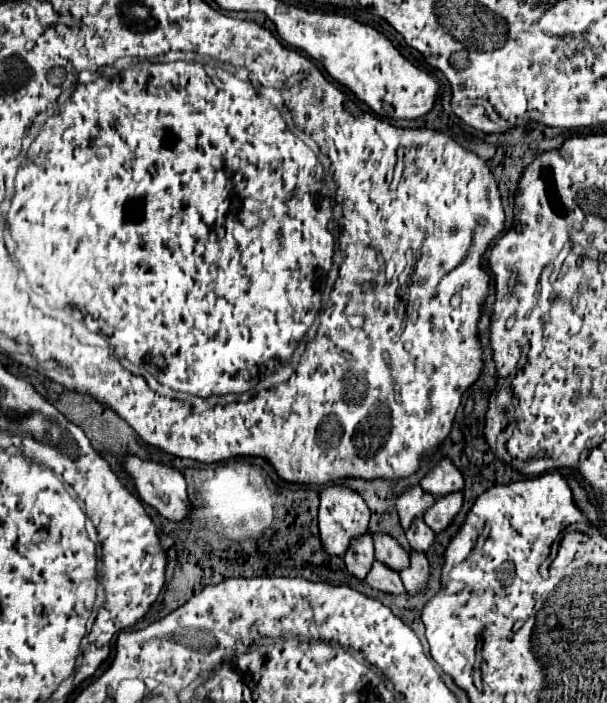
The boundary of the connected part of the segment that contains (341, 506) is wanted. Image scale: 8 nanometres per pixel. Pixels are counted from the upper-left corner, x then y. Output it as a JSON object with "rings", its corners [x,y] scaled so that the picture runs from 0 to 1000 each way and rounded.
{"rings":[[[563,690],[534,693],[534,698],[527,701],[524,750],[527,750],[530,781],[537,789],[567,792],[577,772],[606,755],[606,741],[610,741],[610,724],[606,718],[600,718],[600,710],[590,701],[580,701],[580,696]]]}

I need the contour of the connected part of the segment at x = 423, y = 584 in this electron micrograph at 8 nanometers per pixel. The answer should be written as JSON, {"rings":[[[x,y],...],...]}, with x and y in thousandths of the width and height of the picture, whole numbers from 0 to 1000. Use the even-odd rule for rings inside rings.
{"rings":[[[675,787],[675,792],[679,792],[679,804],[666,809],[659,821],[675,846],[692,846],[705,838],[705,815],[708,815],[705,795],[699,787]]]}

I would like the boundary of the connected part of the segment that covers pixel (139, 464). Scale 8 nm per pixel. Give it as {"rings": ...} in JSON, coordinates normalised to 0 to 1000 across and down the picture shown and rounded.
{"rings":[[[211,647],[204,653],[204,664],[214,673],[214,679],[221,681],[227,704],[234,707],[234,713],[241,718],[254,721],[277,741],[297,744],[306,735],[306,730],[316,727],[316,716],[310,713],[310,698],[306,698],[306,693],[310,693],[306,681],[287,664],[277,664],[277,661],[267,661],[267,659],[254,659],[254,656],[237,656],[237,653],[227,653],[224,647]]]}

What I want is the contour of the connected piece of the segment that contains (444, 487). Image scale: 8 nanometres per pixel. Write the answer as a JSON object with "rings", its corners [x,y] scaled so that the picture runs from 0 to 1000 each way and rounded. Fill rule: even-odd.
{"rings":[[[725,653],[718,659],[718,664],[692,687],[692,693],[699,696],[699,701],[708,701],[715,707],[731,707],[738,701],[761,698],[764,696],[764,679],[738,653]]]}

